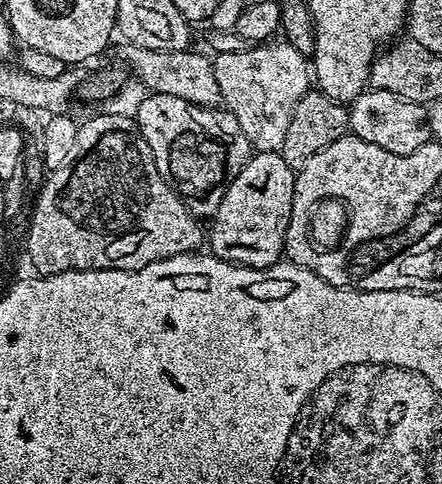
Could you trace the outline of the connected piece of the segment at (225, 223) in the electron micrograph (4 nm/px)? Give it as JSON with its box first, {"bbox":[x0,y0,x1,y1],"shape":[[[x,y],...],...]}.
{"bbox":[207,151,295,267],"shape":[[[259,151],[250,158],[249,163],[231,181],[227,193],[223,193],[223,201],[219,201],[219,209],[211,216],[213,228],[207,231],[207,247],[216,259],[234,263],[240,267],[269,267],[282,258],[287,237],[287,225],[291,222],[291,205],[295,193],[295,168],[283,161],[280,151]]]}

